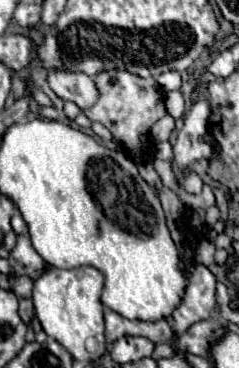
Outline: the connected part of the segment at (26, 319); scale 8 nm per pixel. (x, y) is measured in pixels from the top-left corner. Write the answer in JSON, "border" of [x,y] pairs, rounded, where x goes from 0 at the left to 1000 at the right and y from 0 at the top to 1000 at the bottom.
{"border":[[[84,810],[75,853],[84,853],[84,864],[92,864],[100,880],[134,880],[134,864],[142,864],[142,832],[134,832],[134,815],[126,815],[126,810]]]}

